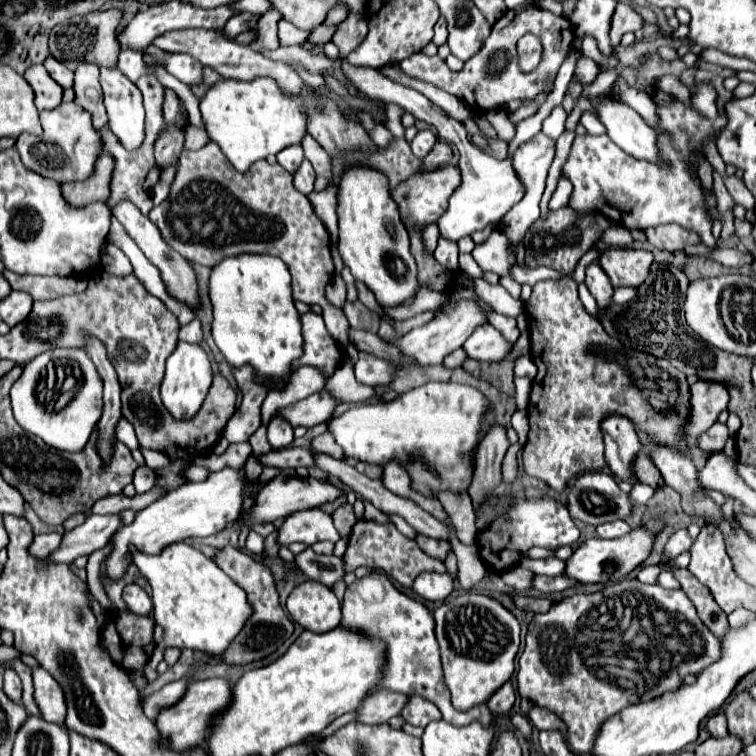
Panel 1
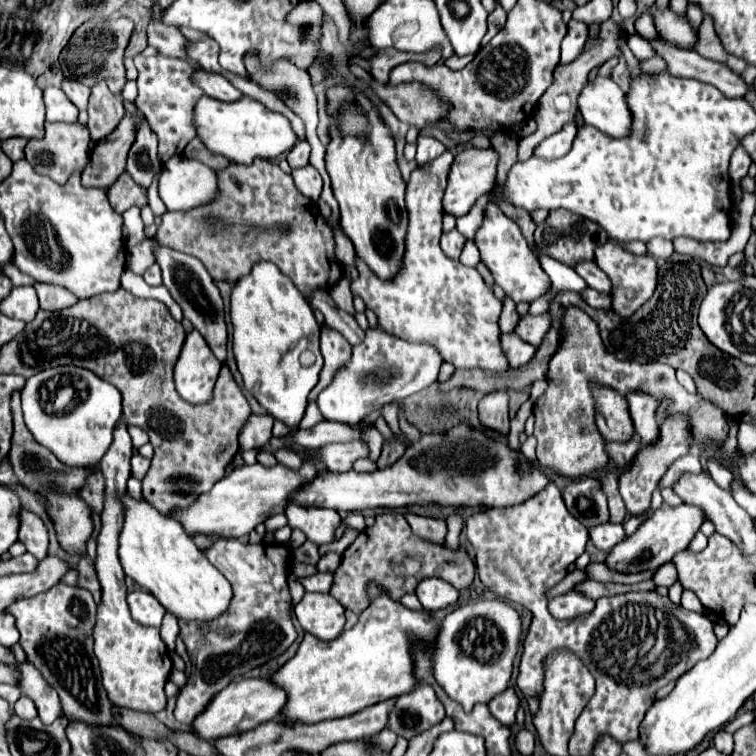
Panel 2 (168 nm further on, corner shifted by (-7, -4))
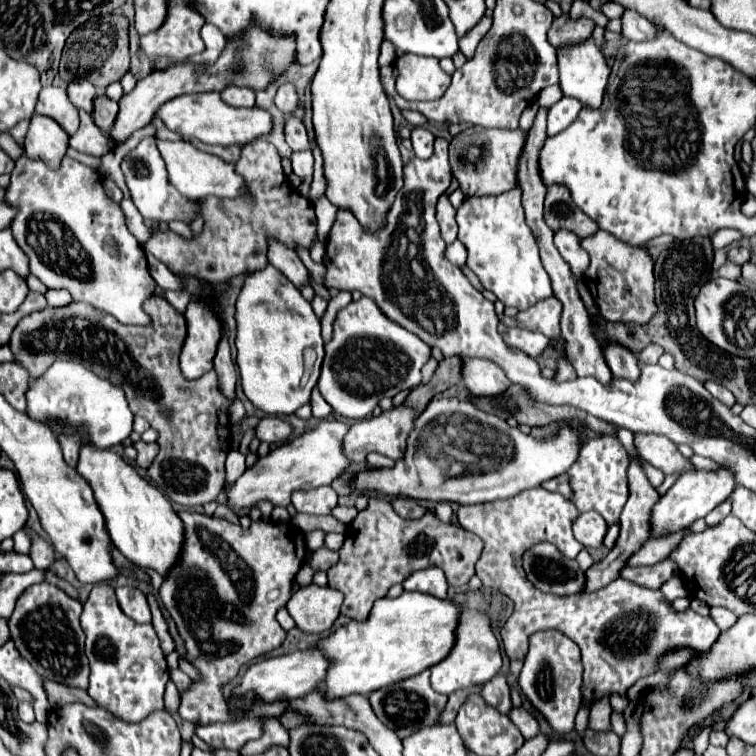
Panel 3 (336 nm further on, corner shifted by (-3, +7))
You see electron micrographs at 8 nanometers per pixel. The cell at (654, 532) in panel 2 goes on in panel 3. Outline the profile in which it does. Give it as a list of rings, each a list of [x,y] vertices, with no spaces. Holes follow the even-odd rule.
[[[721,467],[715,473],[707,471],[689,471],[683,473],[677,483],[655,503],[655,509],[651,511],[651,537],[663,537],[677,531],[685,531],[691,527],[693,521],[703,519],[709,511],[713,511],[719,503],[723,503],[735,489],[735,479],[731,471]]]

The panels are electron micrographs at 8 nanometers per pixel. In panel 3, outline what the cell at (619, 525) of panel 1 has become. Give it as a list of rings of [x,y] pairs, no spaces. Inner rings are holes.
[[[587,511],[581,513],[573,523],[573,535],[583,543],[583,547],[601,547],[607,527],[609,525],[603,521],[603,517],[599,517],[599,513]]]

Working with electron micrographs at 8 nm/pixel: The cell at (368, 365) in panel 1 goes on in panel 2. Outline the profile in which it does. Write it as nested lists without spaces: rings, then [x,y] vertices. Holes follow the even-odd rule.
[[[367,328],[365,340],[353,346],[351,360],[335,372],[331,384],[319,394],[319,410],[327,420],[359,424],[385,404],[399,402],[431,386],[437,380],[441,364],[443,358],[431,348],[431,344],[411,344],[383,332],[381,328]]]

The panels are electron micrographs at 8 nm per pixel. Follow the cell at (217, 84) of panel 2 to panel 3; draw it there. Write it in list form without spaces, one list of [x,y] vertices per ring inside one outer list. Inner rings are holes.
[[[227,85],[221,93],[223,101],[233,107],[251,107],[255,105],[255,93],[251,89],[239,89],[237,85]]]

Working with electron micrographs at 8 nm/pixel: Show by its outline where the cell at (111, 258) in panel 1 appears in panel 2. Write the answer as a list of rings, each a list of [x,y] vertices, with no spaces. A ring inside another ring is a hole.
[[[154,263],[153,266],[145,271],[143,278],[151,286],[161,286],[163,284],[161,269],[157,263]]]

